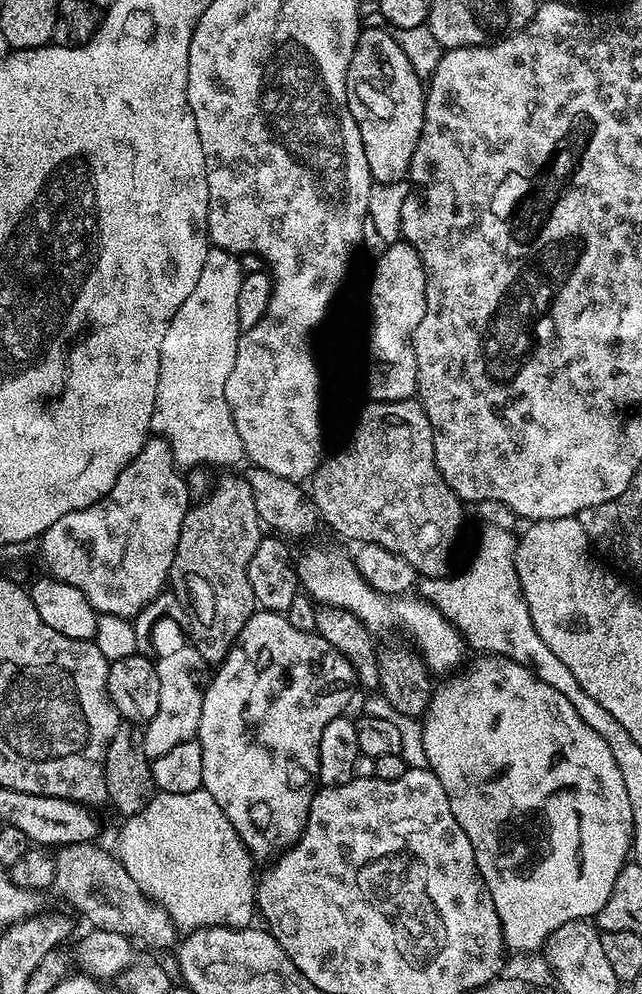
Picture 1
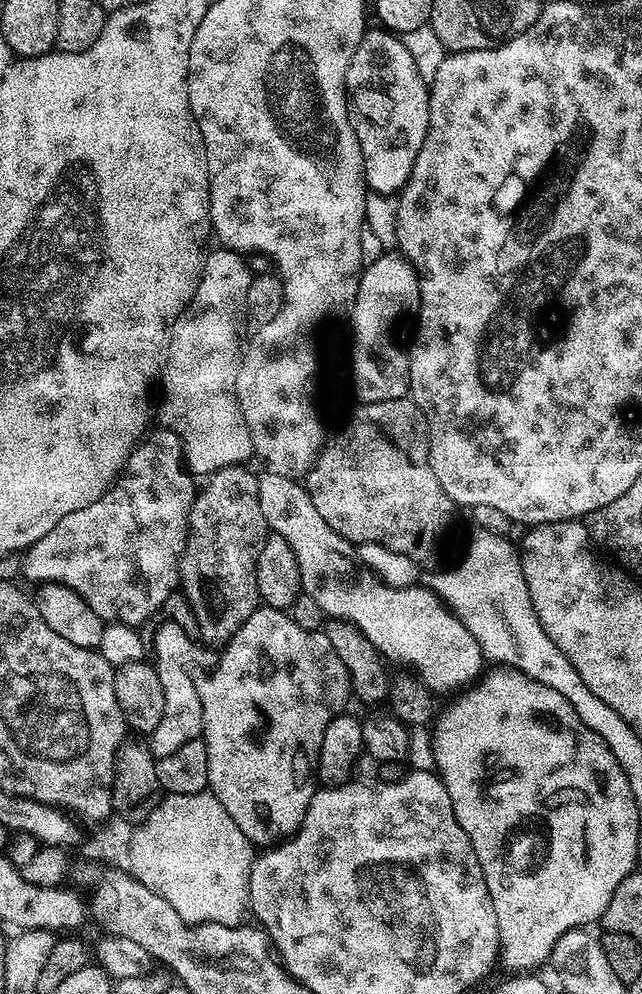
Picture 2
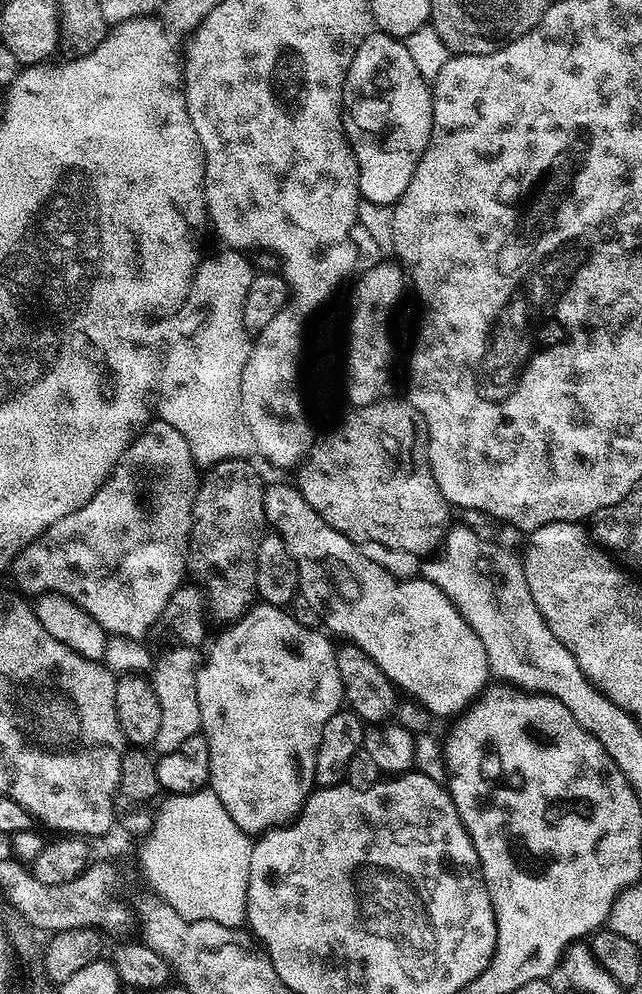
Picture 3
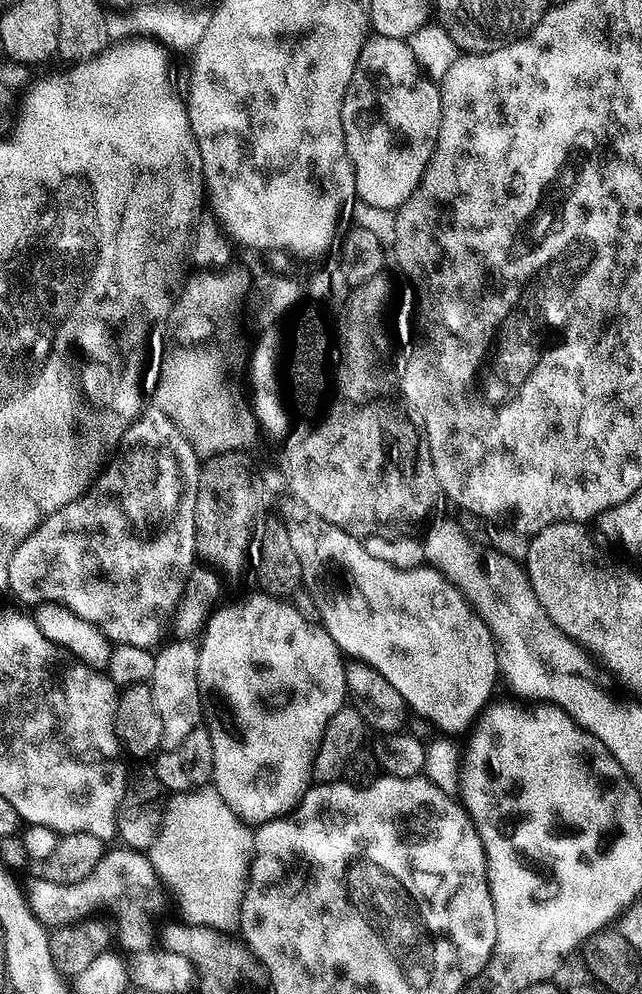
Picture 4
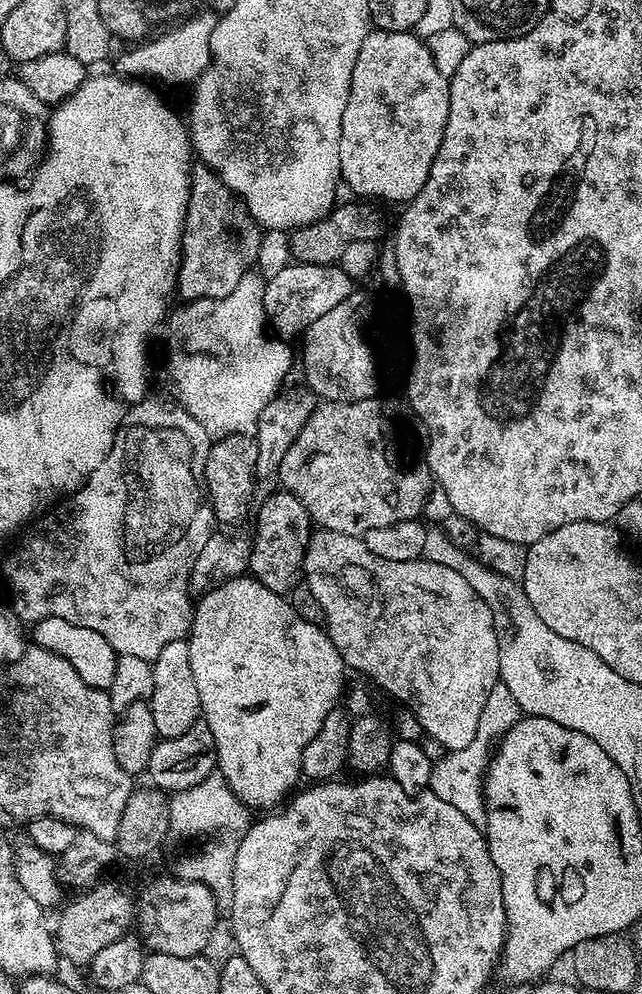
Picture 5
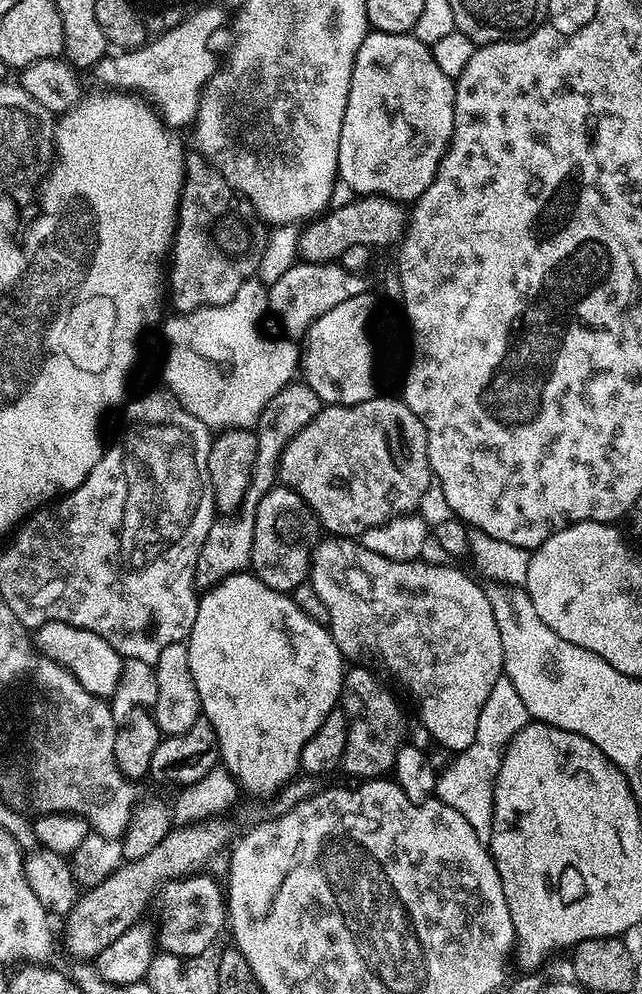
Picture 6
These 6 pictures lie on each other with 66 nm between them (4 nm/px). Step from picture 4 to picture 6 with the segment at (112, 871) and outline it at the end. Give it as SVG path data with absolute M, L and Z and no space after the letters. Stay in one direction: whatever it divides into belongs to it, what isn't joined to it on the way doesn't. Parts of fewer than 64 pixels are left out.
M193 874L178 880L171 880L164 885L164 926L158 932L158 942L165 953L176 956L202 956L209 950L208 947L220 936L220 931L225 931L228 922L228 902L225 889L212 876L208 874Z

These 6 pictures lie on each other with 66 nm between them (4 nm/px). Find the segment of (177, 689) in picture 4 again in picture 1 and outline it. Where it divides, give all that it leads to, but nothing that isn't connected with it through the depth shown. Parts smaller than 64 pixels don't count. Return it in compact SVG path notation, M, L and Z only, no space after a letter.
M191 643L170 649L165 656L157 655L155 661L158 670L158 714L154 714L154 718L150 718L142 728L144 753L151 761L162 758L162 754L167 754L181 742L197 739L204 697L204 688L192 673L196 664L201 663L200 654Z

